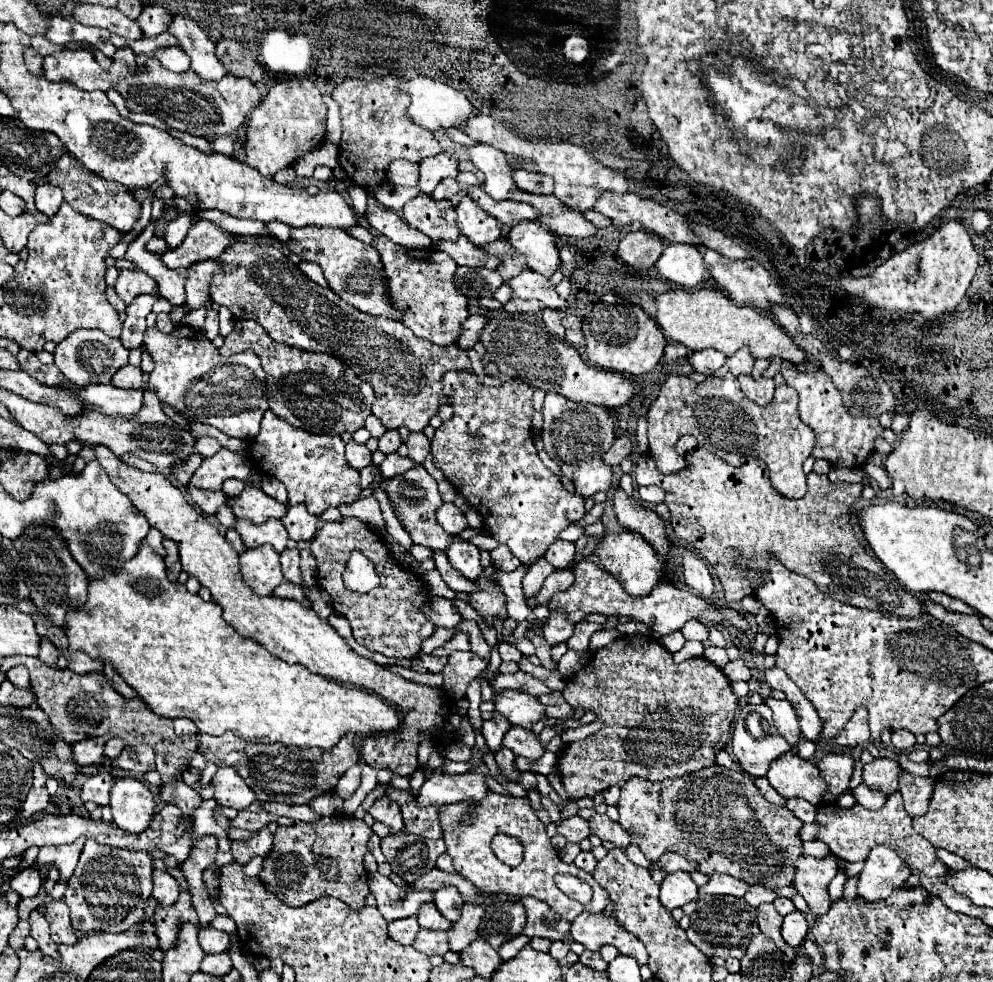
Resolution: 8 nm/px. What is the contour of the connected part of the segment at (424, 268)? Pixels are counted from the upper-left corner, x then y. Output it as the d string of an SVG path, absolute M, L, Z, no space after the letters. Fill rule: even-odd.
M376 236L372 246L380 252L388 300L390 306L402 314L400 322L416 336L438 346L454 344L460 336L460 324L468 318L466 296L452 282L458 264L444 252L432 248L410 250L388 240L386 236Z

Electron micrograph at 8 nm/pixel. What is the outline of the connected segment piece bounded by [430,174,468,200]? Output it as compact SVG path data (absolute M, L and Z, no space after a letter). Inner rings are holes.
M458 174L456 178L446 178L446 180L442 180L430 196L432 196L434 200L452 198L452 196L454 196L456 192L460 192L464 186L468 186L468 184L466 184L466 176L464 176L464 174Z

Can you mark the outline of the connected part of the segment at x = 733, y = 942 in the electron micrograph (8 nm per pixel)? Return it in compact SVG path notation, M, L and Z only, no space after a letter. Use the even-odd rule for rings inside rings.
M736 896L698 898L696 910L690 914L690 928L686 930L688 940L698 950L702 950L708 958L714 958L714 956L730 958L732 956L732 958L740 960L744 956L752 936L760 934L760 928L756 924L756 916L758 916L758 910L750 904L746 904L744 898L736 898ZM742 916L748 916L748 920L744 920Z

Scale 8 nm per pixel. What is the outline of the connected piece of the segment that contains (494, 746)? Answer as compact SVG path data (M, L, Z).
M494 712L494 718L492 718L492 720L484 722L482 734L484 734L486 744L488 744L488 748L490 748L492 752L496 752L496 750L500 748L502 738L504 738L504 732L508 732L508 728L510 728L508 720L504 720L504 716L500 716L498 712Z

